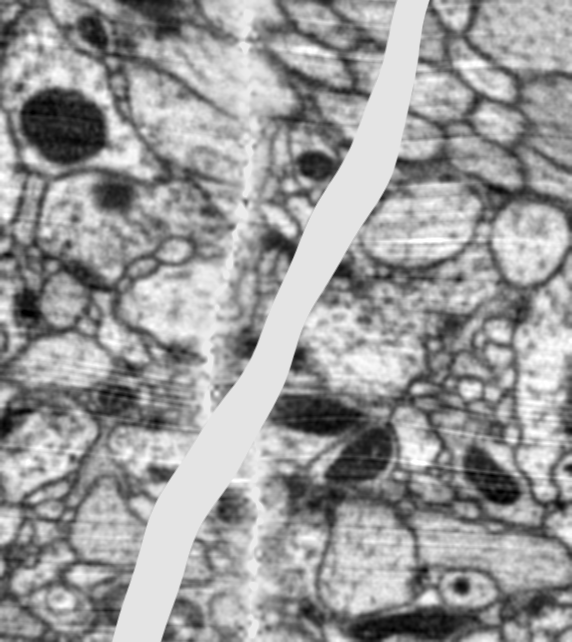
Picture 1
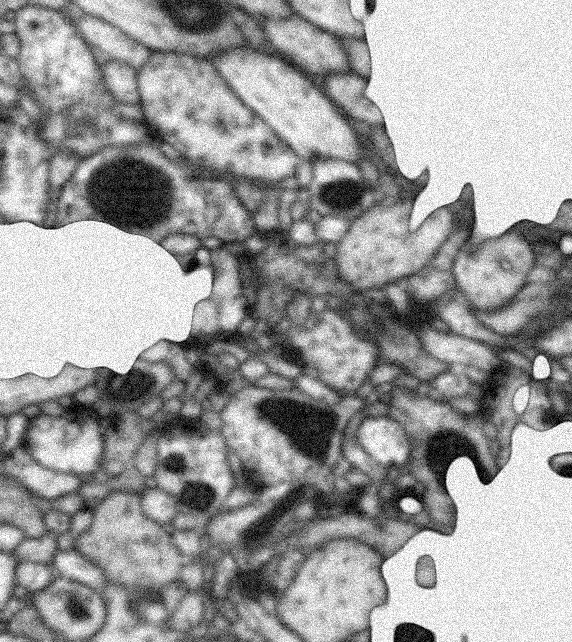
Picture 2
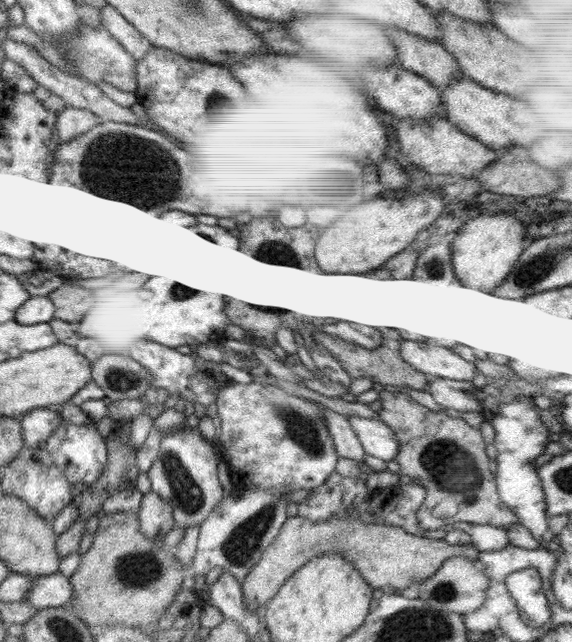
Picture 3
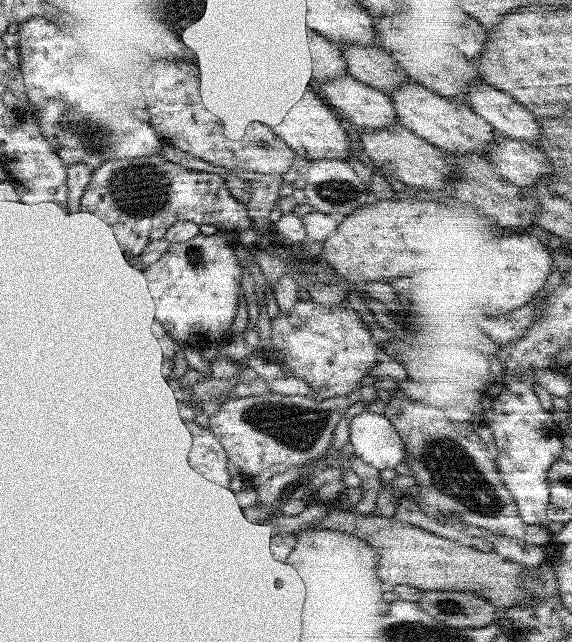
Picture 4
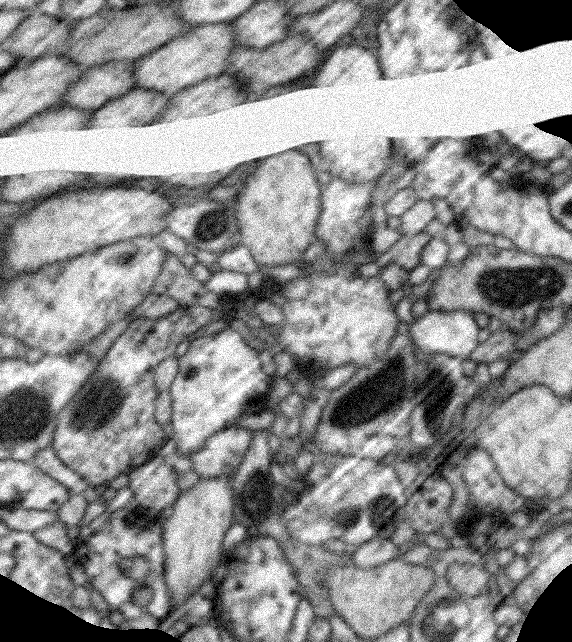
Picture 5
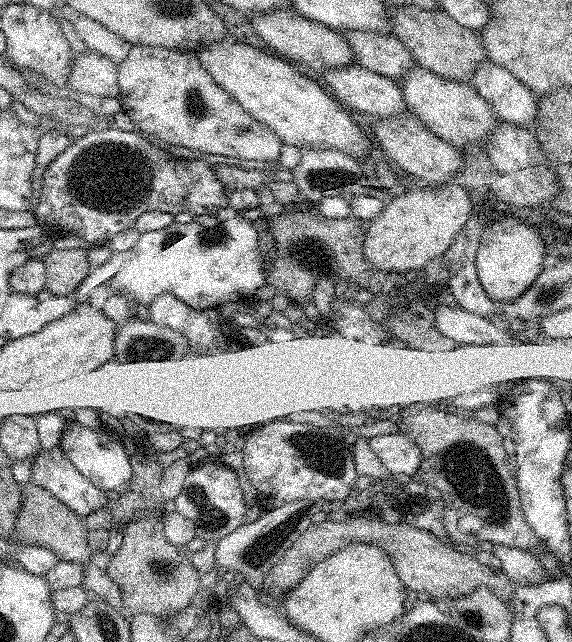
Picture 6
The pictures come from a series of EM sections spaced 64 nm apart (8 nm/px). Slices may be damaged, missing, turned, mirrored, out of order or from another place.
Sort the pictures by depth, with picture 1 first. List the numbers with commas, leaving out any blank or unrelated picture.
1, 5, 4, 2, 6, 3

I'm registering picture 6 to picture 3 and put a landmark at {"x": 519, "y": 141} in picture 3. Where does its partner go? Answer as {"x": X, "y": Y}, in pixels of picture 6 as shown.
{"x": 485, "y": 145}

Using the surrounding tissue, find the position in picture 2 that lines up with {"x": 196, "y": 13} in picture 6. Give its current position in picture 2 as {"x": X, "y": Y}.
{"x": 222, "y": 24}

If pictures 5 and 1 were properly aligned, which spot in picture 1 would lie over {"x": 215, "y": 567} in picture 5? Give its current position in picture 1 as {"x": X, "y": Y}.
{"x": 38, "y": 399}

